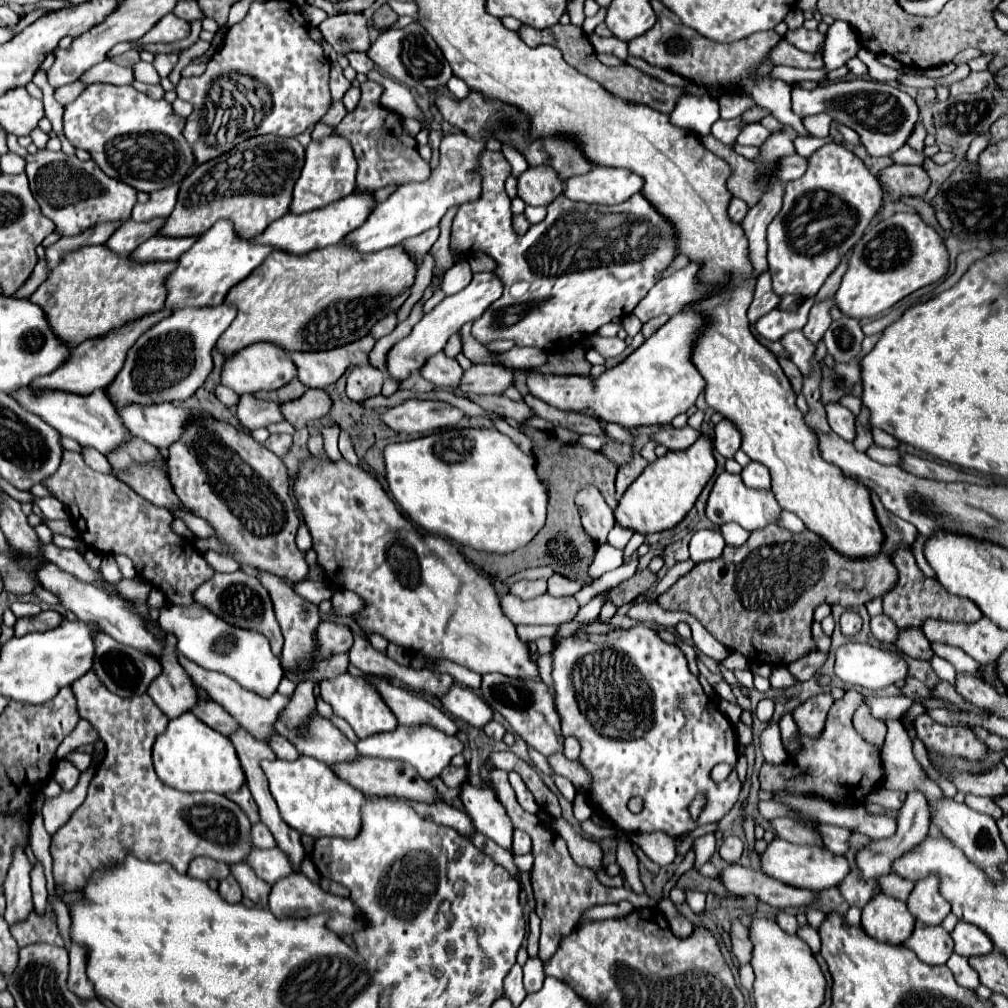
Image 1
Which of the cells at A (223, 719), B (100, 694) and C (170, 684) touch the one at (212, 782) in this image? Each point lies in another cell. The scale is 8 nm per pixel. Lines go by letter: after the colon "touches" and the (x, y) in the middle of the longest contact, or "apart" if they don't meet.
A: touches (209, 726)
B: touches (167, 784)
C: touches (180, 715)

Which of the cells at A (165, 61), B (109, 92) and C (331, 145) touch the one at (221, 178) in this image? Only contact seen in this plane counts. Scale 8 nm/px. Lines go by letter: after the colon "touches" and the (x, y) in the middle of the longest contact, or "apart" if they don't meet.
A: apart
B: touches (187, 174)
C: touches (296, 179)

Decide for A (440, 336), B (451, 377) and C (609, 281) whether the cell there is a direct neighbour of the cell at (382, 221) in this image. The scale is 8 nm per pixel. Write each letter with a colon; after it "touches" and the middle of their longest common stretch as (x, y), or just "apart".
A: apart
B: apart
C: touches (481, 182)

